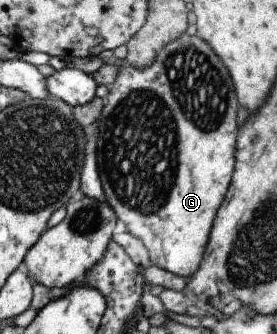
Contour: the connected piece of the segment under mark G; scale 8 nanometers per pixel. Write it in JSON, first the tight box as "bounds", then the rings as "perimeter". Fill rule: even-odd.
{"bounds":[95,33,237,280],"perimeter":[[[186,33],[163,46],[151,66],[135,70],[124,63],[118,70],[115,82],[102,100],[97,121],[95,161],[101,190],[107,205],[116,219],[124,224],[126,232],[143,243],[150,264],[187,280],[200,266],[211,222],[223,202],[233,172],[237,130],[237,100],[233,84],[225,66],[211,48],[197,36]],[[139,170],[147,170],[147,178],[143,178]]]}

